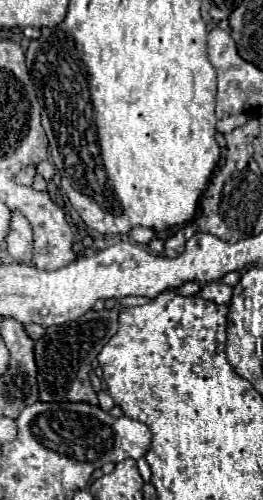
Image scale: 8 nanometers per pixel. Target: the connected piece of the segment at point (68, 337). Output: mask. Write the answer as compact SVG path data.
M104 308L100 312L86 312L74 322L62 326L46 328L46 334L36 340L36 366L38 366L38 386L42 402L86 402L96 406L98 398L90 386L88 372L92 370L92 360L100 354L104 344L118 330L118 308Z

